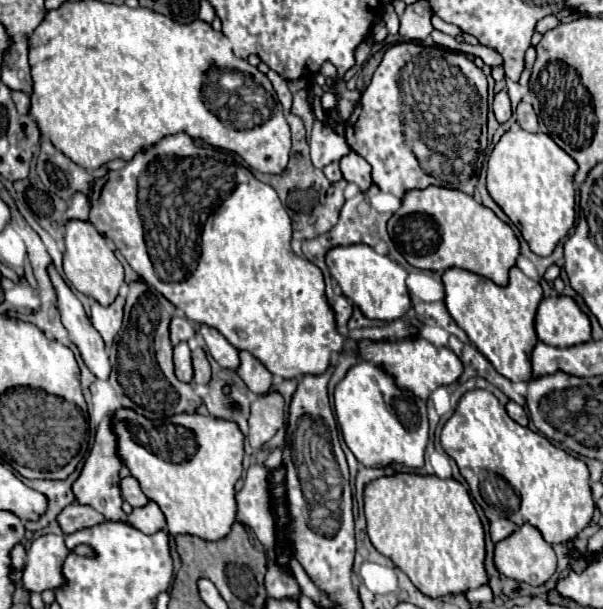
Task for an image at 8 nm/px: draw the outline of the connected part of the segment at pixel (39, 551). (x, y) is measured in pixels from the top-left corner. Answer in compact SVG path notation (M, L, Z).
M45 534L33 540L23 568L23 586L33 592L55 590L63 584L61 566L67 556L65 536L61 534Z

